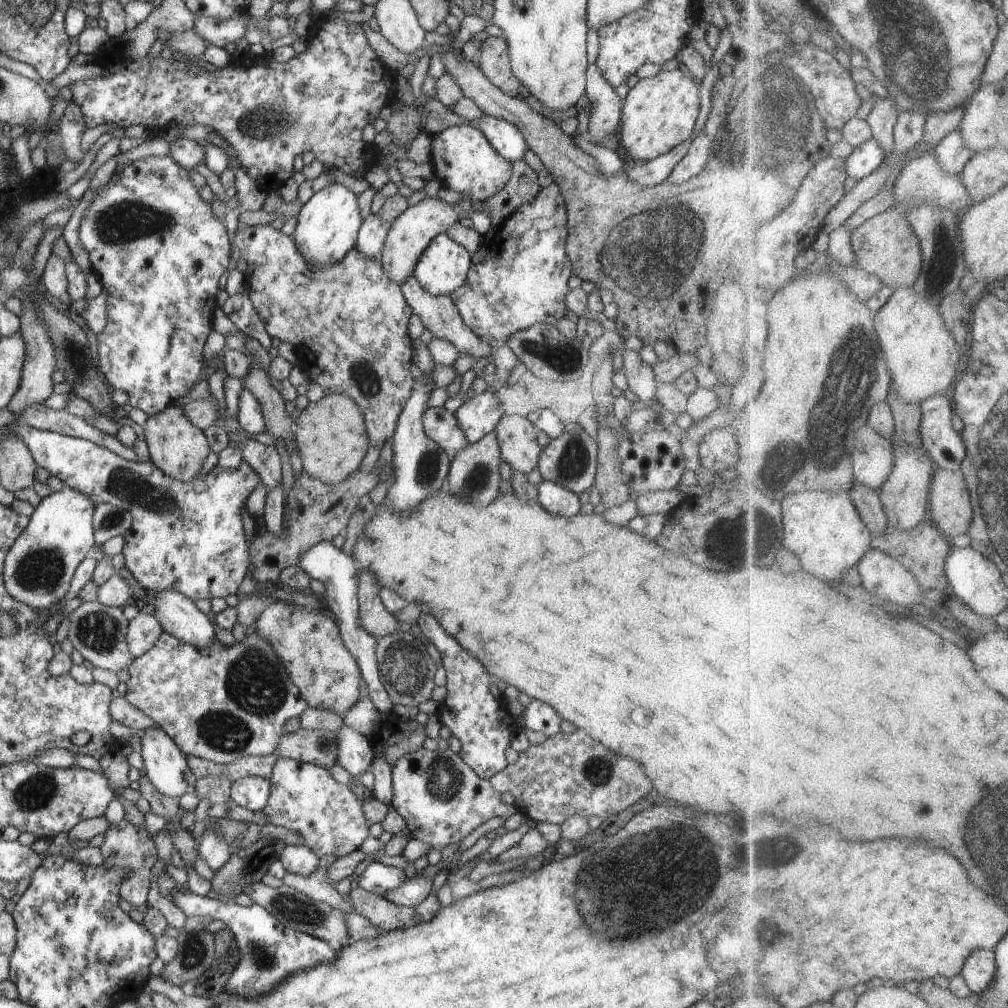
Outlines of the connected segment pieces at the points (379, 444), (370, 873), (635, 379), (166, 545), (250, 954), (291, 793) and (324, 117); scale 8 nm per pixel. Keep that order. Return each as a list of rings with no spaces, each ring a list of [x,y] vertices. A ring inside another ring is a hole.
[[[240,224],[236,233],[231,259],[236,263],[245,260],[248,264],[248,294],[268,335],[294,345],[302,354],[312,356],[312,370],[306,370],[309,379],[315,381],[325,395],[346,394],[354,398],[364,414],[370,446],[382,449],[384,442],[392,439],[415,382],[410,373],[410,365],[413,364],[412,338],[408,330],[413,313],[402,295],[401,285],[386,276],[386,270],[382,268],[382,262],[378,258],[366,258],[356,250],[356,246],[348,250],[340,262],[316,268],[310,266],[298,252],[292,236],[283,234],[271,224]]]
[[[371,860],[366,870],[360,874],[358,880],[359,887],[367,892],[380,895],[396,890],[398,886],[402,886],[407,880],[405,870],[392,866],[384,866],[380,862]]]
[[[622,352],[619,364],[624,368],[629,389],[645,404],[656,398],[659,382],[650,365],[643,362],[638,352]]]
[[[21,422],[10,425],[10,428],[18,438],[22,438],[22,442],[28,442],[34,463],[48,470],[51,476],[61,479],[74,490],[80,490],[82,494],[88,494],[96,505],[112,504],[132,514],[132,526],[123,537],[122,554],[126,559],[125,568],[144,590],[150,593],[176,590],[194,602],[202,598],[212,601],[214,598],[226,599],[236,595],[244,578],[250,575],[242,508],[252,490],[258,488],[260,478],[245,461],[236,470],[222,470],[217,465],[204,476],[191,482],[181,482],[165,476],[151,461],[130,462],[97,443],[86,441],[86,438],[30,428]]]
[[[175,886],[170,894],[173,896],[174,904],[187,917],[200,916],[220,920],[232,932],[233,941],[239,951],[239,960],[224,986],[224,992],[229,996],[244,997],[258,992],[270,994],[276,986],[280,986],[280,982],[286,982],[292,974],[334,962],[338,958],[338,949],[314,936],[286,929],[264,906],[253,903],[252,906],[244,908],[236,903],[220,902],[191,892],[180,892],[178,886]]]
[[[279,757],[275,763],[271,782],[270,798],[266,808],[262,810],[274,825],[302,834],[302,845],[310,848],[318,858],[326,856],[347,856],[359,849],[360,845],[369,837],[368,820],[364,818],[363,802],[358,800],[348,785],[340,784],[334,780],[326,768],[309,763],[299,762],[287,757]]]
[[[320,17],[313,21],[313,25],[309,28],[309,32],[306,36],[308,48],[302,52],[302,54],[297,54],[292,60],[288,60],[286,64],[279,64],[276,60],[273,60],[272,55],[264,56],[260,63],[258,62],[247,62],[245,60],[233,62],[228,67],[216,67],[215,69],[209,65],[206,65],[202,59],[194,58],[194,61],[188,60],[178,54],[178,52],[173,53],[170,60],[164,60],[161,56],[152,57],[148,54],[144,54],[144,58],[132,58],[131,60],[125,60],[122,56],[112,56],[114,49],[108,47],[104,52],[98,55],[100,65],[103,70],[103,75],[101,77],[97,76],[95,79],[88,80],[78,80],[70,84],[68,87],[71,89],[73,101],[75,101],[81,108],[84,114],[84,121],[86,122],[86,127],[94,128],[96,126],[104,124],[116,124],[122,125],[124,127],[130,127],[133,125],[142,125],[150,133],[159,133],[164,131],[167,127],[171,127],[172,122],[176,122],[182,127],[191,125],[203,125],[208,126],[211,130],[214,130],[222,139],[227,141],[234,148],[236,158],[240,162],[240,167],[244,168],[244,171],[254,182],[258,188],[262,188],[264,192],[272,193],[273,191],[279,191],[281,186],[290,178],[290,176],[295,173],[293,170],[294,158],[298,154],[303,154],[304,152],[312,152],[324,165],[325,171],[335,170],[342,174],[346,173],[347,176],[352,176],[352,178],[365,179],[367,172],[370,168],[366,167],[368,164],[372,165],[374,160],[370,160],[372,156],[366,156],[366,142],[362,138],[362,133],[364,128],[368,124],[372,125],[374,120],[379,118],[382,108],[386,107],[386,102],[388,102],[388,70],[384,68],[384,65],[379,60],[376,52],[370,47],[367,40],[367,36],[360,25],[345,22],[344,20],[328,19],[327,17]],[[194,67],[198,68],[198,73],[195,74],[190,72],[189,69]]]

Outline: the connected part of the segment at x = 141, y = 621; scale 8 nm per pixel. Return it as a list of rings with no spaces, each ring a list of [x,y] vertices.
[[[138,614],[136,618],[129,621],[126,632],[126,644],[130,654],[134,654],[134,658],[139,658],[158,642],[162,634],[164,628],[154,614]]]

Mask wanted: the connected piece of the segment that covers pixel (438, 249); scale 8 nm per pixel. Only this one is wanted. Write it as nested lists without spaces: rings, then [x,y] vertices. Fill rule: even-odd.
[[[441,233],[422,252],[413,272],[422,288],[433,296],[450,295],[466,282],[472,254]]]

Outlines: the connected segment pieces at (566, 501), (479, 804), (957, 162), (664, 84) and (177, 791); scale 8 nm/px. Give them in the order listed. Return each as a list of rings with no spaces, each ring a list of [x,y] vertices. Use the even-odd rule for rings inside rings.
[[[542,480],[538,488],[538,503],[550,514],[561,516],[575,516],[581,512],[581,504],[578,494],[564,486],[558,486],[550,480]]]
[[[420,748],[410,754],[398,758],[398,762],[391,766],[394,798],[392,804],[396,812],[406,821],[412,839],[420,840],[430,847],[442,850],[450,844],[460,843],[472,831],[491,818],[502,817],[508,819],[517,809],[510,804],[504,804],[501,794],[493,790],[489,780],[480,778],[462,758],[450,749],[440,748],[436,751]]]
[[[958,128],[956,132],[950,132],[948,138],[944,138],[934,153],[941,159],[942,168],[948,174],[963,174],[966,166],[974,157],[974,150],[968,146],[962,130]]]
[[[660,70],[653,78],[640,79],[623,100],[621,109],[620,152],[632,160],[653,160],[667,154],[688,138],[694,137],[694,126],[700,111],[700,86],[688,72]]]
[[[161,729],[145,730],[141,754],[144,773],[160,794],[180,798],[194,791],[197,779],[188,767],[187,757]]]

